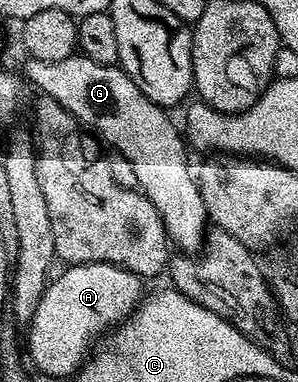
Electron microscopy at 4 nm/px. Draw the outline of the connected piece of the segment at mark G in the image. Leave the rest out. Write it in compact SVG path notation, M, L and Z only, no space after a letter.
M83 56L53 62L28 58L25 63L23 77L28 77L41 95L53 98L85 127L93 126L88 128L97 135L100 133L115 153L130 160L134 176L138 176L138 187L160 213L171 245L195 255L203 247L210 219L200 195L197 175L193 167L192 170L188 167L189 147L177 123L176 126L172 123L168 115L171 113L147 98L119 65L103 66Z

